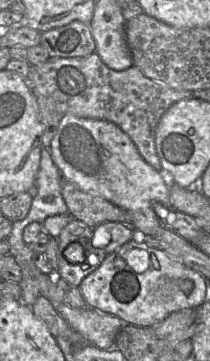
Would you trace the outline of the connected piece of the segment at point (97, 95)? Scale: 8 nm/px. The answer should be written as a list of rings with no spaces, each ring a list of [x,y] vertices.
[[[96,52],[86,57],[49,58],[41,65],[31,66],[26,81],[34,96],[51,99],[55,109],[62,114],[116,124],[132,139],[144,160],[157,171],[162,170],[155,145],[158,123],[174,103],[194,97],[192,91],[176,90],[146,77],[133,65],[122,71],[112,70]]]

